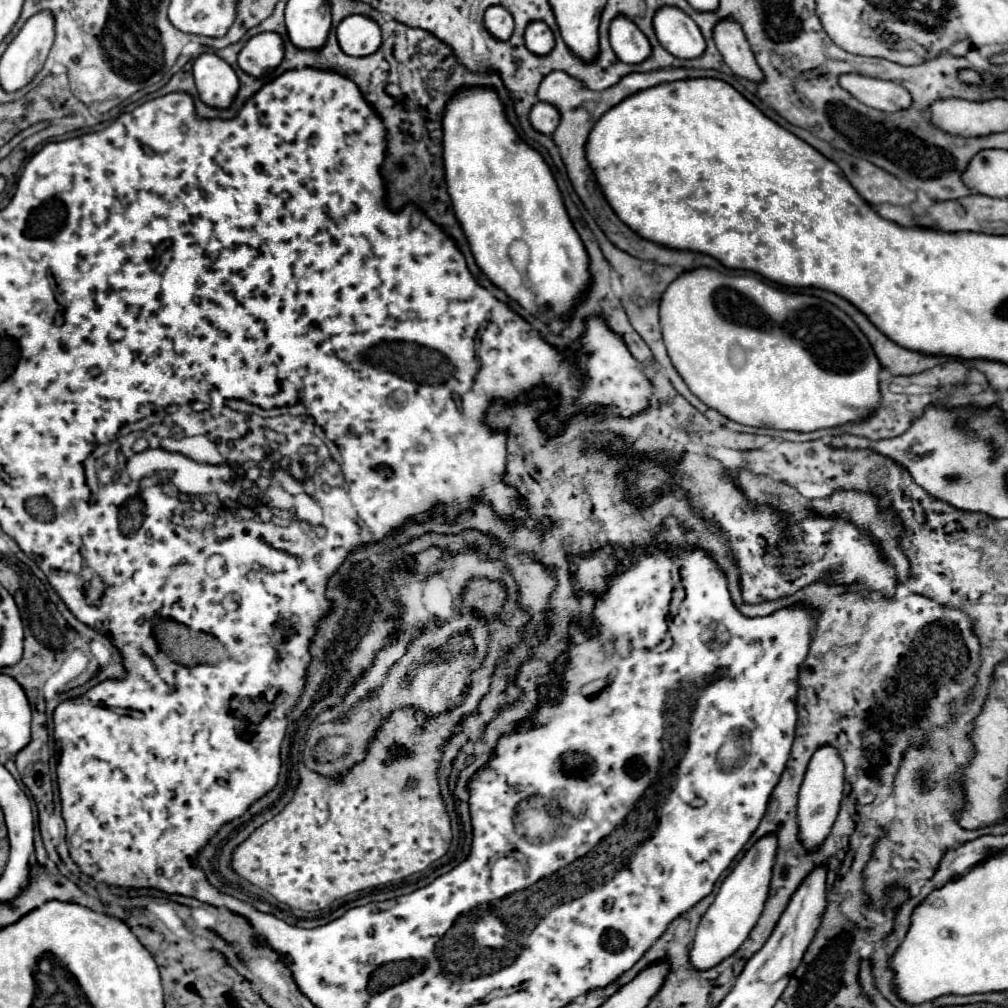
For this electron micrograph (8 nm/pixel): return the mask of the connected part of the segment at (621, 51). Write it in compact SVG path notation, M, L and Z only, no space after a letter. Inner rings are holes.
M616 16L612 20L610 44L612 44L612 50L616 52L616 56L628 64L638 64L650 56L648 38L626 16Z

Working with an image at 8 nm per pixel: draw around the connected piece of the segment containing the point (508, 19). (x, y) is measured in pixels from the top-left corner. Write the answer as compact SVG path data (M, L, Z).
M490 6L484 14L484 26L498 40L508 40L514 30L514 18L504 6Z

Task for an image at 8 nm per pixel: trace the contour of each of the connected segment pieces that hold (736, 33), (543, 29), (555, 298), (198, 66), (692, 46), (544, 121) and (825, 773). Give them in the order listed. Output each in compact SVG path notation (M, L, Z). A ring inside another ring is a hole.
M726 18L726 22L718 22L718 26L714 26L714 42L724 62L732 68L736 76L748 80L764 78L754 60L750 44L746 42L746 34L742 34L742 26L738 26L734 18Z
M534 20L530 22L530 26L526 26L524 40L526 40L526 48L540 56L548 54L554 48L552 30L546 26L546 22L540 22L540 20Z
M490 86L458 88L444 108L442 130L444 130L444 170L446 170L448 194L452 198L456 218L460 220L462 230L470 242L476 264L498 288L502 288L522 308L536 314L538 320L550 324L552 330L562 330L566 326L564 318L572 312L578 298L586 292L590 274L588 274L586 248L566 214L560 190L546 160L542 158L540 152L536 152L516 134L514 126L506 116L498 92ZM514 240L524 240L530 246L530 262L526 268L530 286L524 284L522 274L512 266L508 258L508 246Z
M206 52L194 60L194 80L200 100L214 108L228 108L240 86L230 64L212 52Z
M662 6L654 14L654 32L662 48L678 58L698 58L706 48L694 20L686 12L674 10L674 6Z
M538 102L530 112L530 122L538 132L552 134L560 124L560 114L556 106L550 106L548 102Z
M830 744L820 746L814 752L814 756L810 758L810 764L808 764L804 782L800 786L800 794L798 794L800 840L808 850L816 850L824 842L824 838L830 834L832 824L838 816L842 790L844 790L844 762L842 762L842 756Z

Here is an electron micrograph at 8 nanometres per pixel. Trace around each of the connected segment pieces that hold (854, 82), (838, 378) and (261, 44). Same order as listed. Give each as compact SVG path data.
M840 74L840 86L870 108L894 112L910 104L910 94L896 82L878 80L862 74Z
M702 266L680 274L666 288L660 302L660 326L668 356L692 394L734 422L812 432L864 420L880 400L880 362L868 338L846 312L822 298L784 292L756 276L730 276Z
M262 32L252 36L238 54L238 66L250 76L256 78L264 76L282 62L284 58L282 42L284 40L280 34Z

